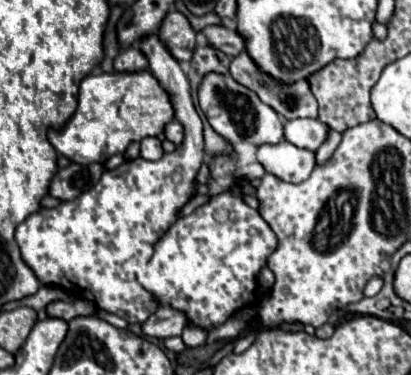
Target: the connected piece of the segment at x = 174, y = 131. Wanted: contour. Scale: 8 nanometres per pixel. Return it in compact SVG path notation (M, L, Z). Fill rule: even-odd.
M172 120L172 122L168 122L168 124L164 126L164 136L166 136L170 142L178 144L178 142L182 142L182 138L184 138L184 130L182 130L182 126L178 126L176 120Z

